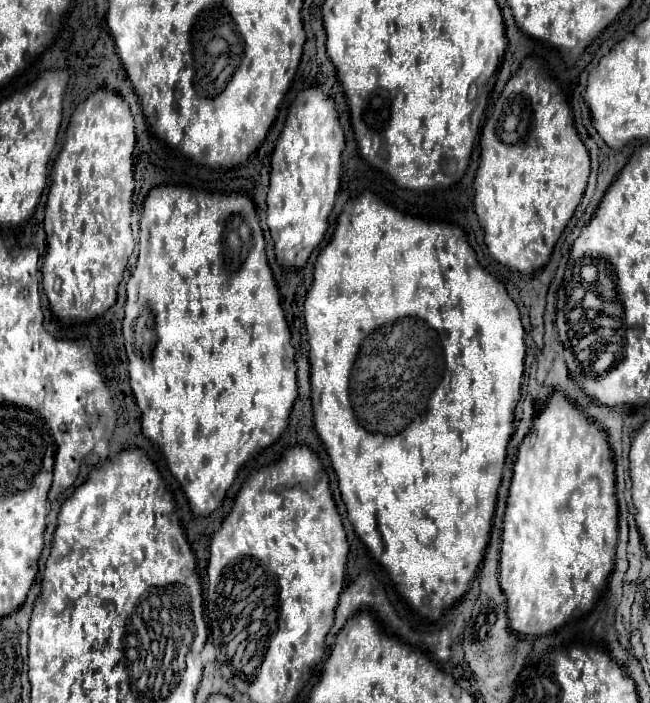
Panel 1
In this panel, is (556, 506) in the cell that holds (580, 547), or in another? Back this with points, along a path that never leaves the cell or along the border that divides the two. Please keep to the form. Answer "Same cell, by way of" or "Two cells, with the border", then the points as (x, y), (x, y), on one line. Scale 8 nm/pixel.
Same cell, by way of (579, 547)

